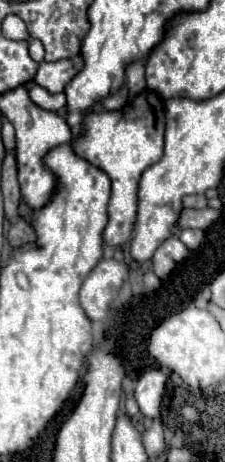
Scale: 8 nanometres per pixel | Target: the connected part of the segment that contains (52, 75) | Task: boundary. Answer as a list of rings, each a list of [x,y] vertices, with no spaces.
[[[82,57],[62,59],[56,63],[40,63],[34,83],[44,87],[48,93],[62,93],[64,85],[82,69]]]

